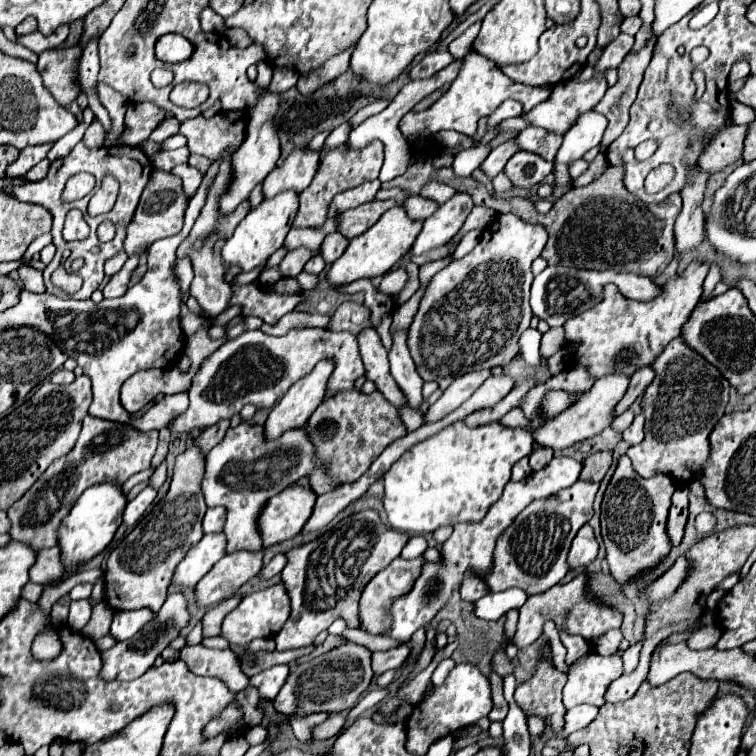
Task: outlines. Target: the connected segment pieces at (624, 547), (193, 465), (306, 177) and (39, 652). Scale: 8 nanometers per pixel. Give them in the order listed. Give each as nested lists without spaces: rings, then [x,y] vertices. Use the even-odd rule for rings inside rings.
[[[622,456],[616,472],[608,484],[602,500],[602,540],[606,546],[606,558],[610,572],[620,586],[634,584],[642,574],[654,570],[668,554],[670,540],[666,534],[666,518],[670,508],[670,496],[676,484],[666,474],[642,478],[634,472],[630,458]]]
[[[188,448],[176,458],[174,476],[168,494],[158,502],[138,524],[136,528],[120,542],[118,548],[114,548],[108,556],[106,570],[104,570],[104,602],[120,612],[120,610],[140,610],[150,608],[154,612],[160,610],[168,596],[168,588],[172,584],[172,576],[176,570],[176,564],[186,556],[186,552],[200,542],[204,536],[202,532],[202,516],[206,512],[206,502],[200,492],[200,480],[204,472],[204,458],[198,452],[198,448]],[[126,552],[130,552],[130,560],[124,562]],[[146,556],[148,566],[142,566],[142,572],[132,570],[132,562],[138,562],[138,558]]]
[[[296,146],[280,168],[274,168],[264,180],[264,196],[272,198],[278,192],[294,188],[302,192],[312,182],[320,166],[320,152],[310,150],[308,146]]]
[[[54,628],[38,634],[34,640],[34,646],[32,646],[34,656],[40,660],[52,660],[60,654],[60,650],[62,650],[62,644],[60,644],[60,638],[58,638]]]

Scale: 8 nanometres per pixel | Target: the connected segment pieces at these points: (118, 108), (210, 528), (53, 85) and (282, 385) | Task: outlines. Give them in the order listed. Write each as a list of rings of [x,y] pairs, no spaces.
[[[96,84],[96,92],[98,92],[98,98],[100,98],[102,106],[108,110],[110,120],[112,120],[112,129],[106,133],[104,140],[104,146],[110,147],[114,145],[114,140],[118,138],[118,134],[124,128],[124,114],[126,114],[128,100],[122,94],[114,92],[114,88],[110,88],[106,84],[102,84],[102,88],[100,88],[100,84]]]
[[[210,508],[204,516],[204,532],[206,534],[214,534],[214,532],[222,532],[224,528],[224,520],[226,520],[226,512],[222,508]]]
[[[76,44],[72,48],[48,50],[38,56],[38,72],[44,80],[44,86],[52,92],[58,104],[72,102],[82,92],[80,78],[76,74],[82,58],[82,48]]]
[[[304,328],[304,330],[290,330],[286,336],[280,336],[280,338],[268,336],[260,330],[244,332],[238,338],[228,340],[222,348],[218,348],[218,352],[214,352],[202,364],[202,368],[194,376],[194,382],[192,382],[192,388],[190,388],[190,406],[186,408],[186,412],[178,414],[170,422],[170,432],[172,434],[190,434],[194,428],[206,430],[206,428],[218,424],[224,418],[232,418],[246,404],[254,404],[256,408],[272,408],[276,404],[276,400],[282,398],[284,392],[294,382],[298,382],[302,376],[306,376],[314,368],[314,364],[324,360],[324,358],[332,358],[336,362],[336,368],[334,368],[334,372],[330,376],[330,382],[328,382],[328,396],[334,394],[334,392],[354,388],[356,378],[364,376],[364,364],[358,356],[358,342],[350,332],[330,332],[326,328]]]

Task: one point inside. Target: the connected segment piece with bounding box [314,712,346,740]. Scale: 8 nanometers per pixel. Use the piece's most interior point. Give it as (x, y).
(334, 724)

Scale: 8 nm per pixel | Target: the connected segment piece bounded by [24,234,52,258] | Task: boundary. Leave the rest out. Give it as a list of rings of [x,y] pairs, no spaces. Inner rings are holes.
[[[44,234],[44,236],[38,236],[32,244],[30,244],[30,248],[28,248],[28,252],[26,252],[26,256],[24,258],[32,258],[34,254],[38,254],[44,246],[48,246],[48,244],[52,244],[52,234]]]

